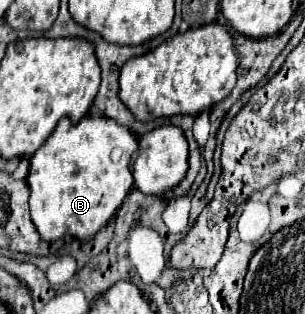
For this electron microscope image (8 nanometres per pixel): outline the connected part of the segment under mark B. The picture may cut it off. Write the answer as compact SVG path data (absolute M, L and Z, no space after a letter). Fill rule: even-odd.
M85 115L79 123L71 123L69 117L63 117L51 137L37 149L31 157L31 167L27 175L27 185L31 189L29 207L31 219L43 241L55 241L63 235L77 237L79 241L91 241L95 233L107 225L107 221L117 213L127 193L133 189L133 175L129 171L131 155L139 149L139 141L129 129L109 121L101 115Z

